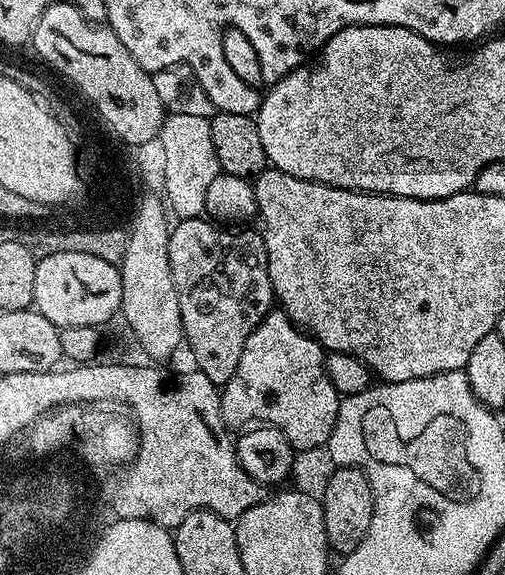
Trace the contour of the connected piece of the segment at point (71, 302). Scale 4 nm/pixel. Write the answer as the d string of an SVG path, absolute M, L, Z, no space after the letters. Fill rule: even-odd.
M58 252L35 262L33 278L34 311L40 312L62 330L73 326L99 328L111 315L120 311L123 283L116 265L92 254Z

